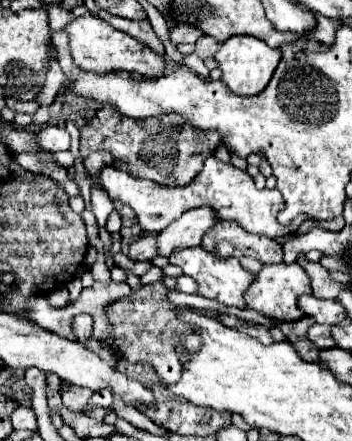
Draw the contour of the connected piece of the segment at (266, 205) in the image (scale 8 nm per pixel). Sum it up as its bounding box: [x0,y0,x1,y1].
[99,157,313,239]

